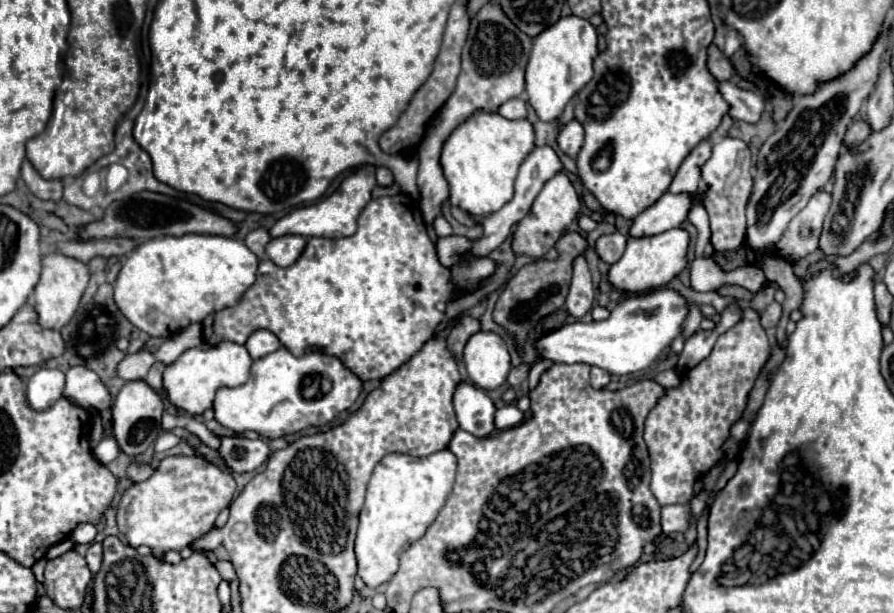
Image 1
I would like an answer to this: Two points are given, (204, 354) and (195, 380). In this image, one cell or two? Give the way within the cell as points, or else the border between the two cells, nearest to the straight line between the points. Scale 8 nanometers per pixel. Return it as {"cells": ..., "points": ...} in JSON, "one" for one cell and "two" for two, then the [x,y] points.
{"cells":"one","points":[[193,371]]}

